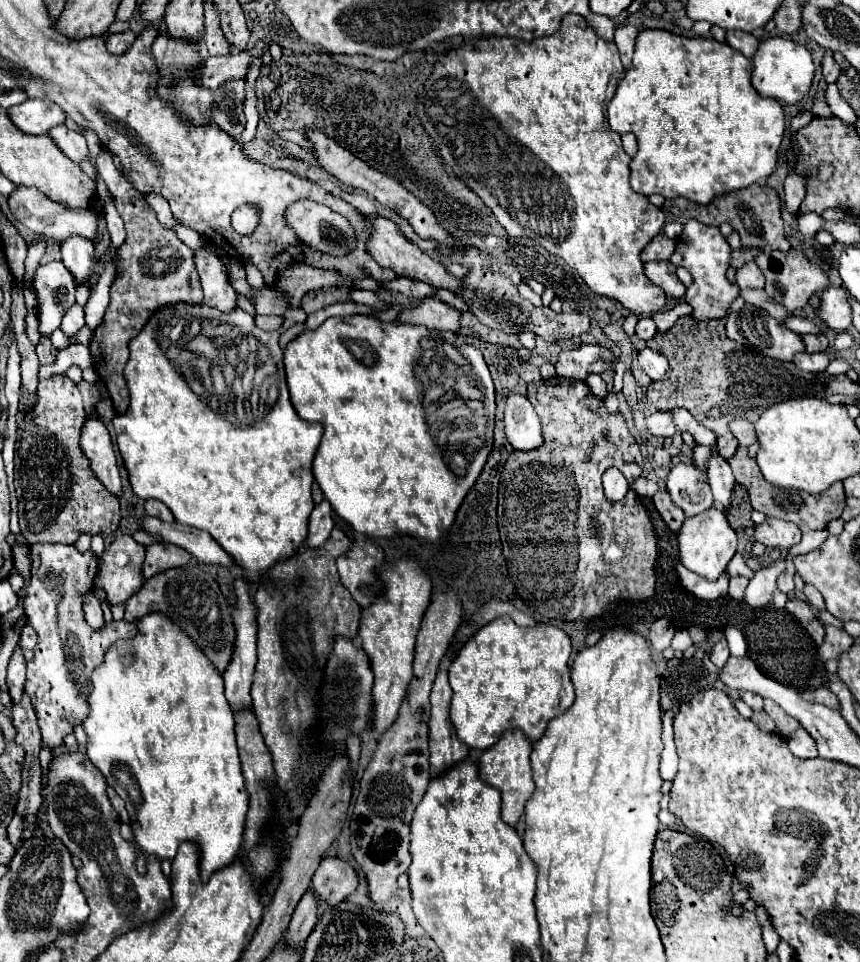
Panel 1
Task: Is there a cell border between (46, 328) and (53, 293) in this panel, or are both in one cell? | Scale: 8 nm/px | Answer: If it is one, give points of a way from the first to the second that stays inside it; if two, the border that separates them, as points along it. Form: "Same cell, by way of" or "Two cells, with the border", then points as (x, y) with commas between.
Same cell, by way of (48, 302)

